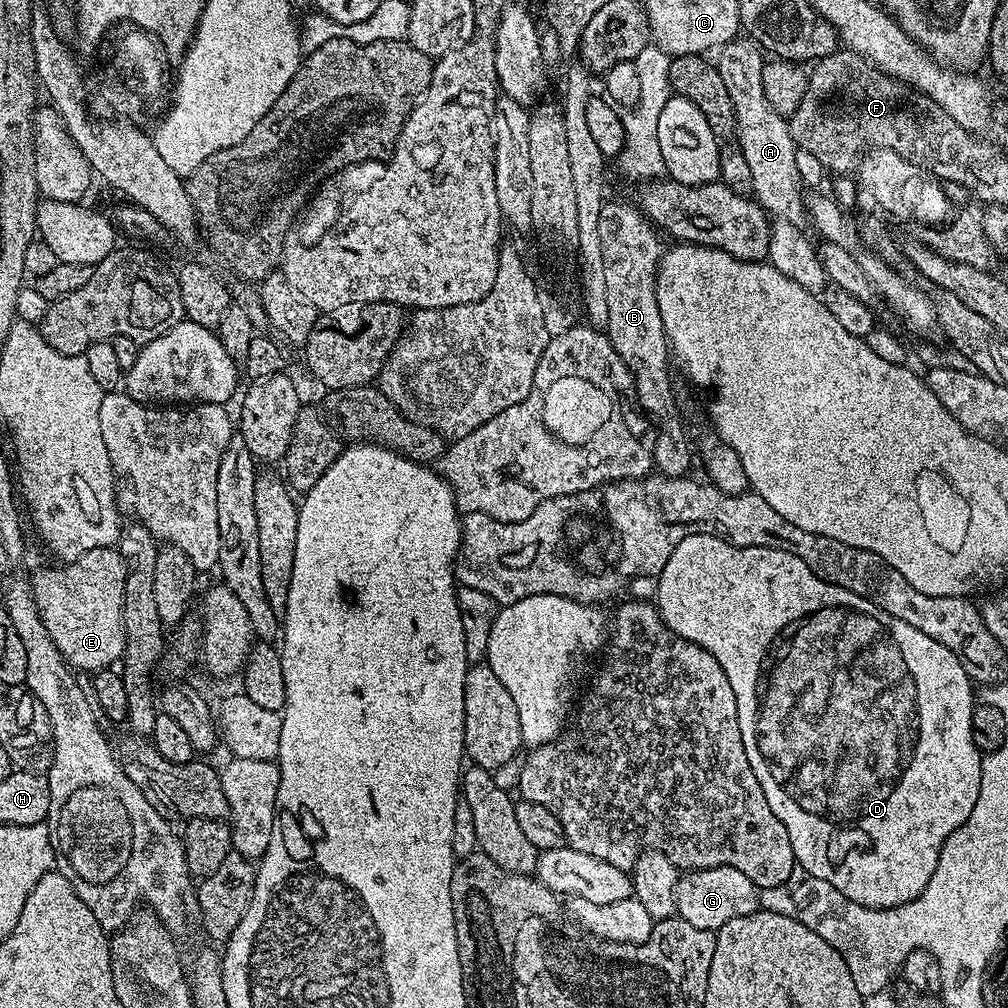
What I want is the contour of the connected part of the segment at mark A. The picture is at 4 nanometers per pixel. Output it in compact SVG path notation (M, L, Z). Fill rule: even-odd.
M737 38L723 44L715 56L715 66L718 74L722 76L727 93L730 94L731 105L736 115L735 139L738 141L741 154L745 156L746 164L750 166L753 182L751 195L756 203L773 217L791 224L803 225L806 220L806 187L798 174L796 143L789 121L780 116L770 106L770 102L766 102L766 94L762 91L765 53L755 40Z

